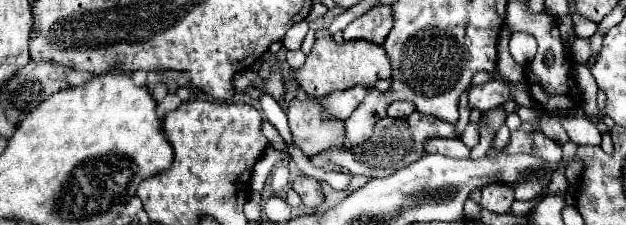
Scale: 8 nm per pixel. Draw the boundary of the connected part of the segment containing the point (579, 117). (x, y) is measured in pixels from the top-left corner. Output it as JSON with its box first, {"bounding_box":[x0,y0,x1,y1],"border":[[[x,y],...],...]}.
{"bounding_box":[559,109,601,145],"border":[[[571,109],[559,115],[563,127],[567,129],[571,141],[579,145],[601,145],[601,131],[583,115],[583,109]]]}

